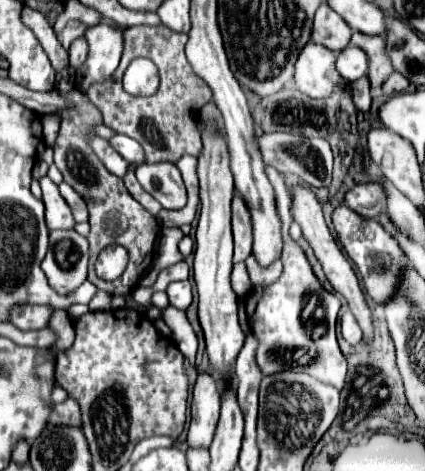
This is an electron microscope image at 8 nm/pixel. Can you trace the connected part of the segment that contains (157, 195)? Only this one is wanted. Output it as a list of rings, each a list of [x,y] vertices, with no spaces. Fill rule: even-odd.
[[[142,163],[136,167],[136,177],[164,209],[182,209],[186,205],[186,187],[174,163]]]

